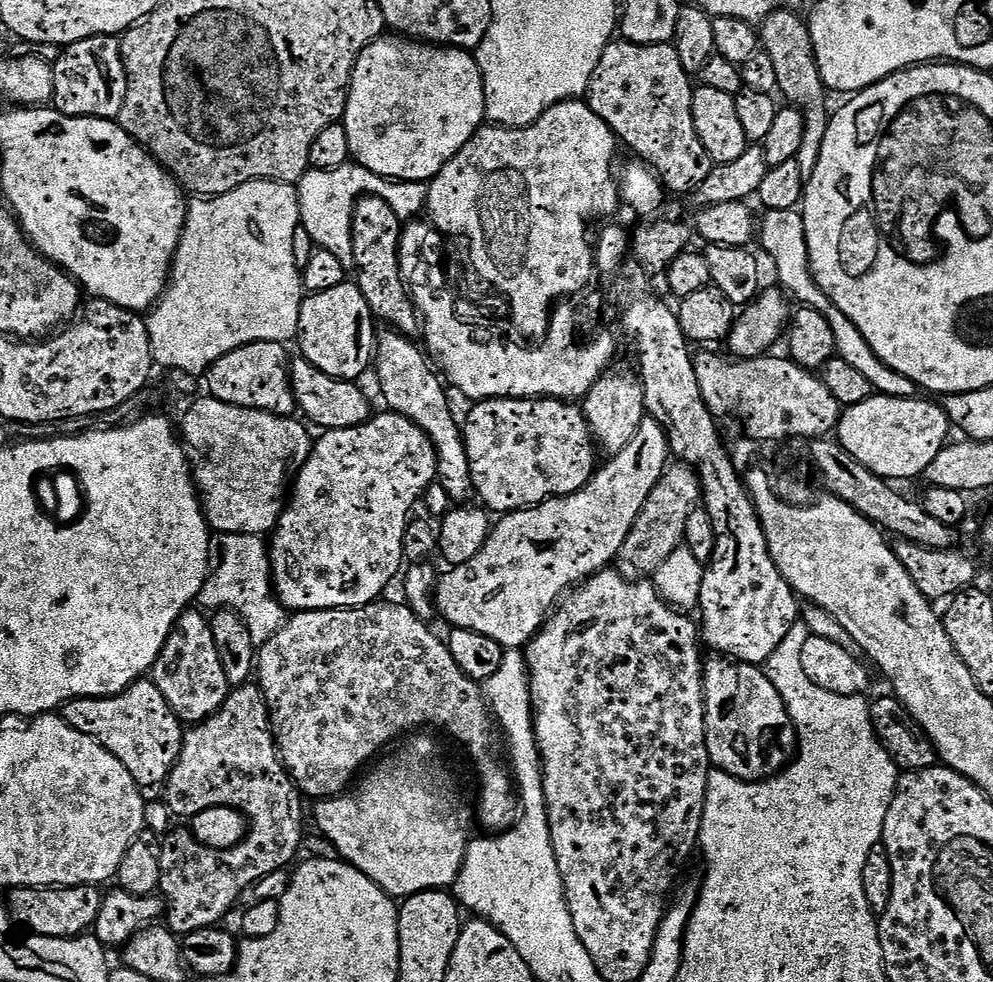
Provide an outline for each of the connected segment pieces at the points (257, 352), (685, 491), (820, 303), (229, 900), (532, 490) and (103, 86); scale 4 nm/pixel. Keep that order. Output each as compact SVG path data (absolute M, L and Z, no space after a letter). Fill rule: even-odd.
M254 342L218 358L206 373L207 395L243 408L257 408L275 416L291 417L297 411L292 383L288 377L290 355L278 342Z
M683 462L671 463L664 472L658 486L651 491L646 505L639 512L634 526L623 544L621 559L639 575L653 575L658 566L669 558L670 554L683 545L687 519L702 498L699 475L696 470Z
M792 208L790 210L767 211L764 216L764 218L761 217L758 226L758 242L760 240L763 248L774 262L782 284L780 285L781 289L787 295L791 296L792 294L796 300L795 303L817 310L818 313L827 313L826 318L830 322L830 330L834 333L836 355L841 356L849 366L856 367L870 381L873 389L879 395L915 397L918 392L916 384L910 382L910 378L890 370L890 366L882 363L878 354L874 354L874 350L870 350L870 342L866 342L866 338L862 338L862 330L858 330L858 326L854 326L854 322L850 322L850 318L846 318L846 314L842 314L842 310L838 310L829 296L816 284L809 266L809 244L806 242L803 213Z
M249 682L233 687L231 691L229 691L224 705L222 705L213 716L206 718L200 724L191 725L191 727L185 731L180 757L174 766L174 770L170 774L168 784L164 787L162 803L168 807L168 811L173 817L185 816L185 818L197 816L202 810L210 810L211 808L234 808L236 811L243 814L245 821L247 821L250 827L247 829L244 839L241 840L239 844L236 844L235 847L226 851L216 851L213 848L206 847L205 844L198 843L195 836L186 828L176 831L173 829L163 837L160 847L162 850L161 869L163 871L160 875L160 894L165 902L164 918L165 921L168 920L166 921L168 930L172 931L177 936L185 936L193 933L194 930L219 925L223 921L221 919L233 908L234 904L236 902L238 904L241 901L245 890L248 889L250 885L258 883L258 881L261 881L267 874L276 873L282 868L288 868L291 865L290 862L295 858L300 848L300 843L304 840L303 802L305 803L301 793L298 791L296 785L293 784L292 778L288 774L288 769L284 767L281 761L280 753L276 751L276 737L272 735L272 721L268 719L268 706L264 703L264 692L260 688L259 683ZM203 868L215 868L215 870L212 871L211 874L204 874L202 876L198 874L192 875L192 872L200 872Z
M537 398L534 400L481 400L471 405L472 413L462 424L464 449L470 462L472 487L479 503L489 513L507 514L545 504L555 496L569 496L588 485L598 461L592 457L594 437L583 407L572 402Z
M91 36L85 40L79 40L73 44L67 45L61 51L60 57L51 65L53 70L54 86L51 103L57 112L61 112L63 116L93 116L94 118L102 118L103 120L116 120L122 110L122 102L126 102L126 90L128 89L128 75L124 69L124 59L120 57L120 41L114 36Z

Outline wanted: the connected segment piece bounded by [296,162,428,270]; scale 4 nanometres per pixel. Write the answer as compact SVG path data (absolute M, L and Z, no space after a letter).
M349 162L338 170L311 169L301 178L296 189L300 199L300 227L310 234L313 245L330 250L346 270L354 269L352 219L354 206L364 196L377 196L387 202L401 222L412 222L425 211L428 202L428 184L422 180L388 180L366 170L361 164Z

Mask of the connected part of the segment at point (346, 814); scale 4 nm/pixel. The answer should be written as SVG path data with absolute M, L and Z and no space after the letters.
M413 735L409 739L413 740L401 752L393 756L385 755L375 765L377 768L368 777L365 775L351 790L315 805L316 824L321 834L336 847L335 855L344 863L353 864L393 898L451 889L468 849L468 827L474 824L473 809L460 797L456 780L440 757L439 746L428 736L431 735Z

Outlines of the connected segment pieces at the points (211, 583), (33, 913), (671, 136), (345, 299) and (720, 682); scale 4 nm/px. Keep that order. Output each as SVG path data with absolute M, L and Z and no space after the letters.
M220 534L214 540L214 563L198 597L201 609L209 613L227 610L246 622L250 638L263 646L283 626L286 609L276 598L272 582L270 548L259 536Z
M83 884L77 888L14 888L7 893L8 912L21 924L21 929L27 930L33 936L49 936L55 940L67 940L69 938L80 938L84 932L95 925L100 907L105 897L99 887L91 884Z
M616 38L606 46L602 58L598 58L598 66L586 93L590 110L607 122L617 141L623 147L625 144L636 155L633 157L637 161L647 164L656 173L669 193L695 193L702 182L710 178L710 170L714 166L710 154L706 154L706 146L702 146L702 138L698 138L698 130L694 130L693 87L693 77L682 70L675 44L631 44L626 39Z
M345 282L334 286L334 290L305 295L298 322L299 355L335 380L359 381L359 376L374 364L378 339L375 323L366 298L362 298L362 290L355 283Z
M712 658L704 665L704 709L706 710L706 746L708 759L719 771L728 772L745 782L769 779L792 763L798 752L796 727L788 713L786 702L763 667L733 662L727 658Z

